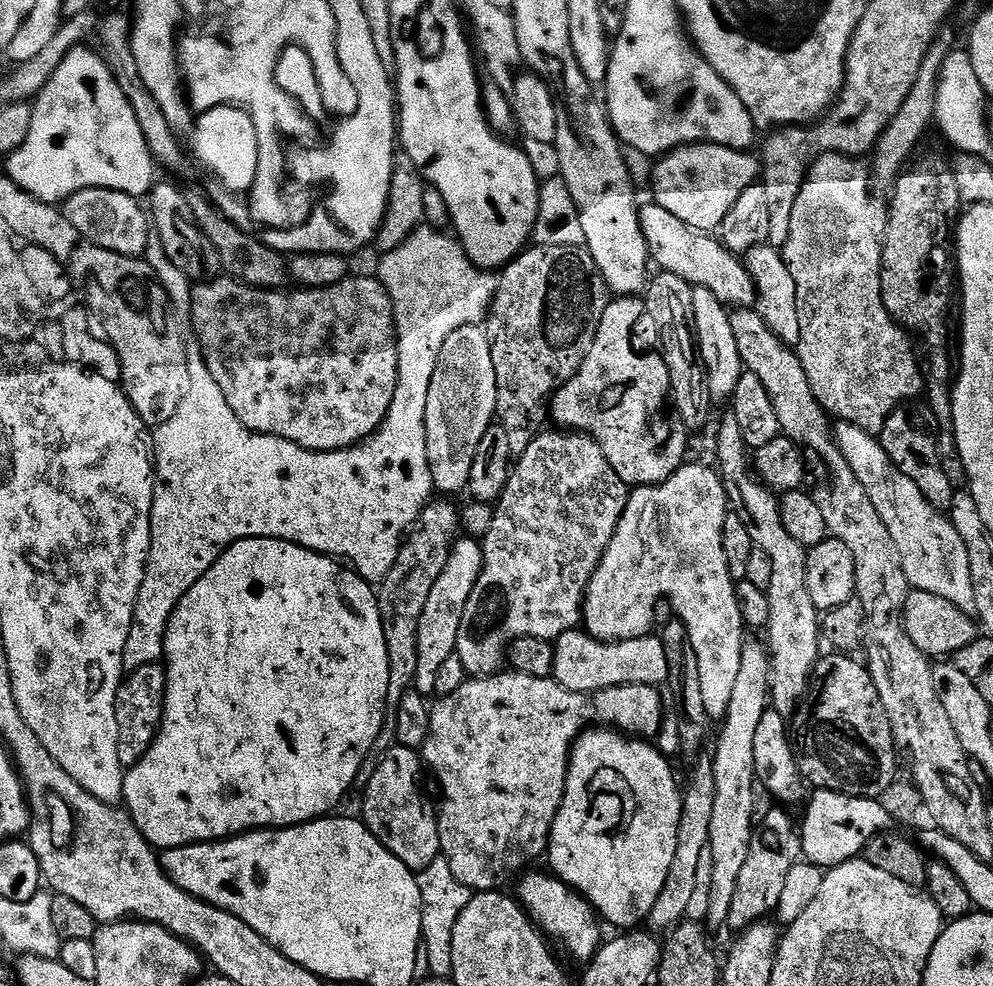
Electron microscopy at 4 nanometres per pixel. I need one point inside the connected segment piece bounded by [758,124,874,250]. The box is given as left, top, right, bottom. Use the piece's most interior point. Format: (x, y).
(788, 153)

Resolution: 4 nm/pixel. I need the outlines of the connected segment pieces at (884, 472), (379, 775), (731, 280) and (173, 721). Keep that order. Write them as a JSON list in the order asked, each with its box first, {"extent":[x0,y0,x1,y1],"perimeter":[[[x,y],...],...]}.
[{"extent":[834,422,976,613],"perimeter":[[[840,422],[835,425],[834,435],[858,482],[866,486],[870,502],[874,502],[874,508],[886,522],[886,528],[898,546],[902,570],[909,585],[917,592],[938,594],[938,598],[946,598],[946,602],[964,612],[975,613],[976,594],[970,572],[970,554],[962,534],[953,526],[951,519],[928,499],[923,489],[895,467],[887,450],[873,433],[854,424]]]},{"extent":[362,747,441,874],"perimeter":[[[394,747],[375,771],[374,778],[362,788],[362,819],[365,826],[384,843],[390,854],[394,854],[417,874],[441,855],[440,831],[436,821],[438,812],[424,793],[420,768],[422,769],[422,756],[417,749],[415,752],[412,748]]]},{"extent":[640,202,757,308],"perimeter":[[[655,202],[649,204],[649,208],[641,211],[640,221],[644,224],[648,251],[657,269],[687,280],[693,286],[710,290],[725,306],[747,308],[757,303],[756,284],[737,253],[729,250],[715,235],[686,226],[682,218],[674,218],[670,210]]]},{"extent":[122,536,390,850],"perimeter":[[[255,536],[231,544],[178,602],[166,630],[162,664],[168,674],[164,717],[150,750],[146,750],[144,758],[133,768],[125,771],[122,789],[124,800],[128,803],[126,811],[136,824],[136,829],[157,850],[219,842],[253,830],[292,828],[296,824],[307,824],[309,820],[327,817],[331,813],[328,811],[348,791],[353,790],[359,768],[363,766],[370,746],[382,730],[387,714],[390,657],[383,634],[377,589],[339,559],[289,540]]]}]

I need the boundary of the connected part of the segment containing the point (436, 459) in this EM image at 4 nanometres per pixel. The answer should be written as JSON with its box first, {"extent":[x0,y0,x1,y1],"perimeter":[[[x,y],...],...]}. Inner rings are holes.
{"extent":[426,324,496,493],"perimeter":[[[463,324],[442,342],[442,354],[438,354],[438,366],[434,366],[434,378],[430,378],[430,394],[426,394],[426,454],[432,483],[439,491],[440,488],[444,491],[441,493],[463,493],[467,489],[478,442],[482,442],[482,434],[486,434],[496,419],[496,375],[487,331],[480,324]]]}

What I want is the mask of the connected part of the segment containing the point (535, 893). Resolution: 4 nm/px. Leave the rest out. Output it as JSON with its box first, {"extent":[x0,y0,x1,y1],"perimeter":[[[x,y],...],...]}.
{"extent":[518,871,602,962],"perimeter":[[[547,871],[531,872],[523,877],[525,880],[520,884],[520,896],[518,895],[524,911],[549,937],[552,935],[554,939],[561,940],[565,950],[574,959],[581,962],[591,960],[602,943],[601,921],[598,919],[596,909],[576,889],[568,887],[559,876],[549,874]]]}

